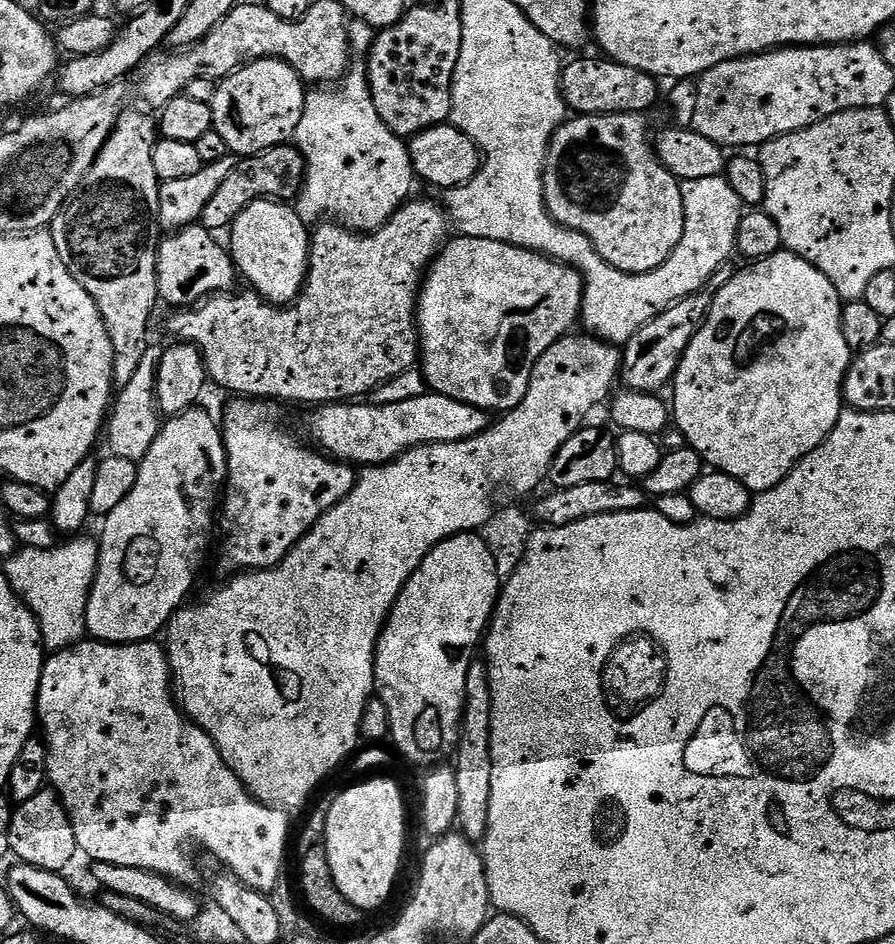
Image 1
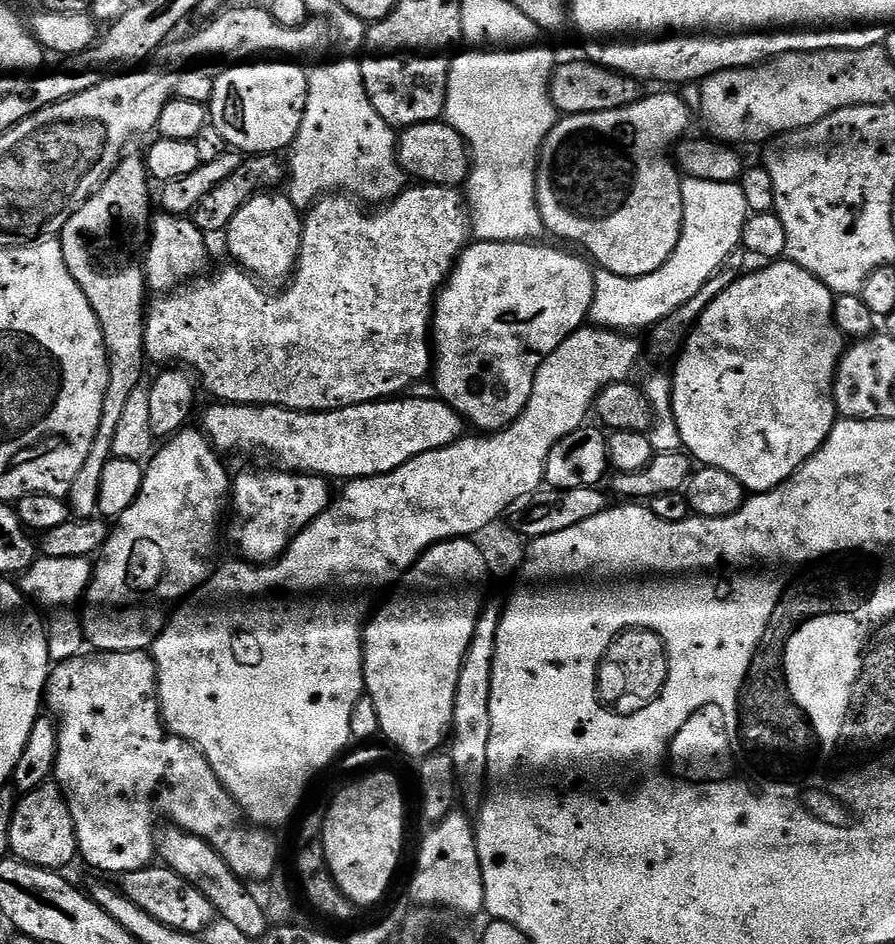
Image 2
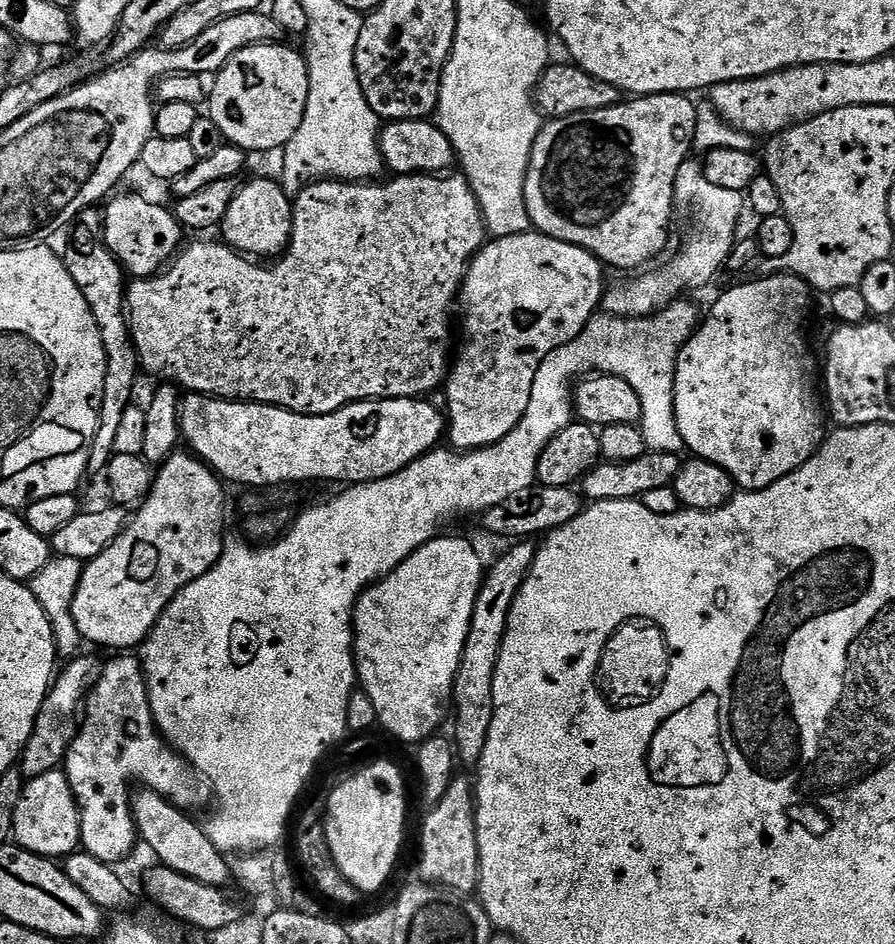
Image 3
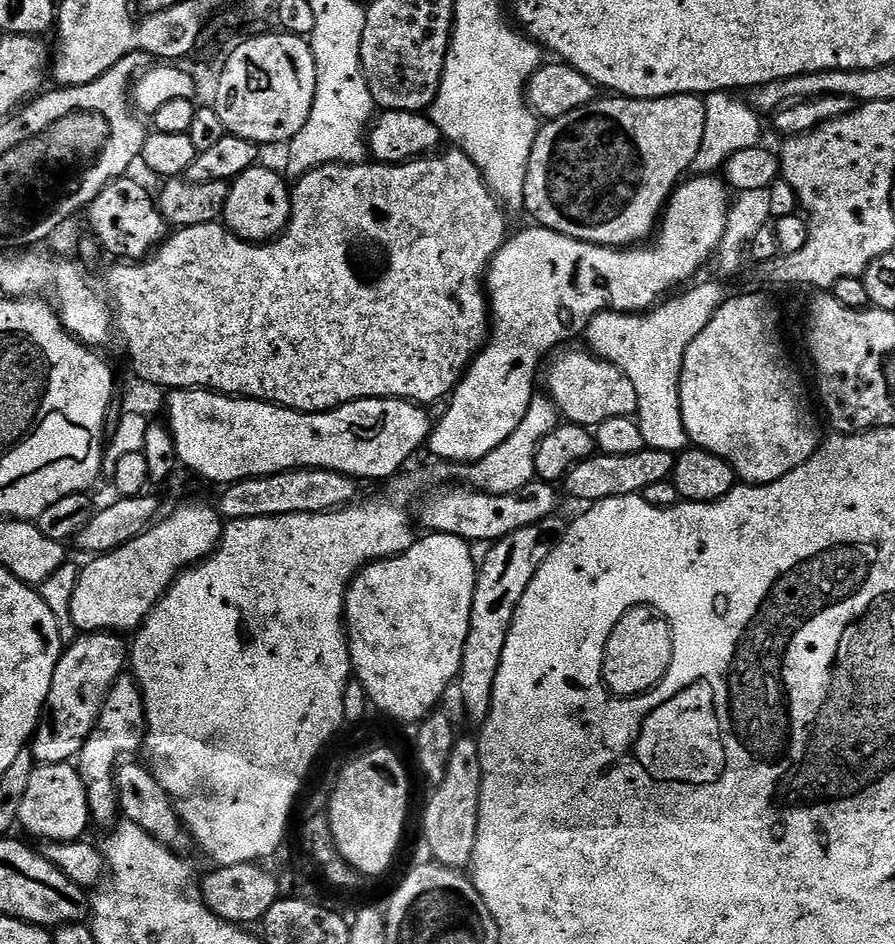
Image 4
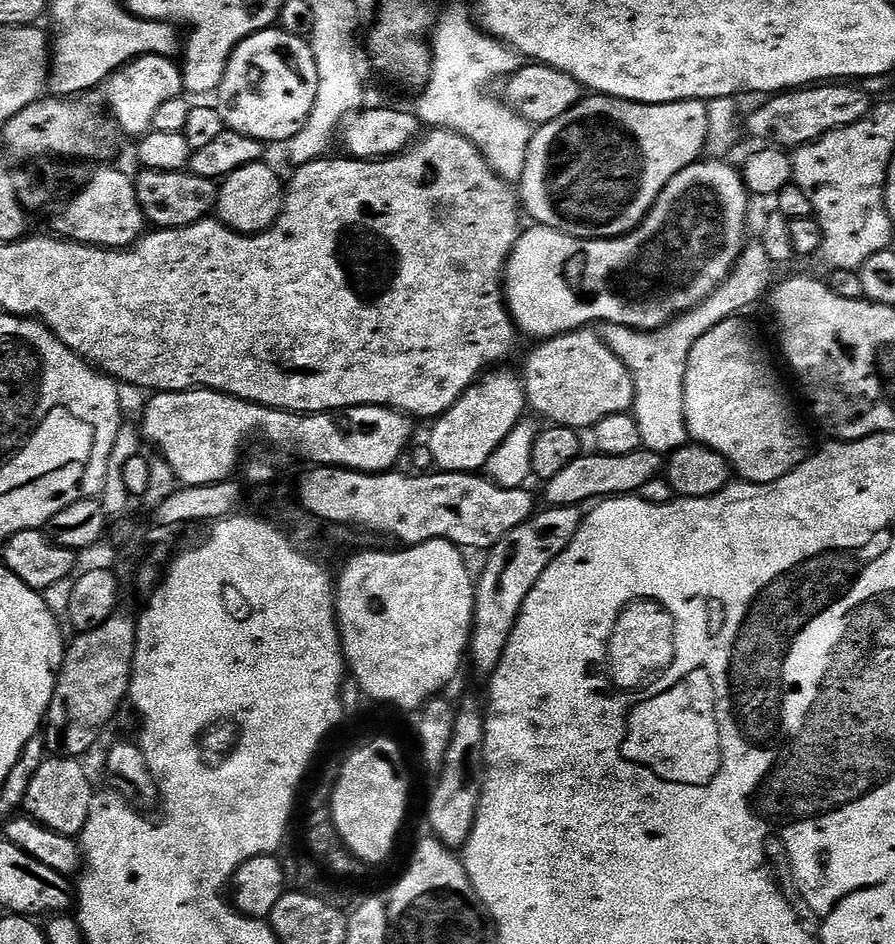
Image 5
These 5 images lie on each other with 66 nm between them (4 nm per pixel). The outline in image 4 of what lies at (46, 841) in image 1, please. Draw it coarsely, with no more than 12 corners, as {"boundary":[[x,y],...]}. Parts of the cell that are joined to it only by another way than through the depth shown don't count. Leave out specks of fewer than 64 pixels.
{"boundary":[[75,763],[33,767],[18,824],[34,839],[85,839],[92,820]]}

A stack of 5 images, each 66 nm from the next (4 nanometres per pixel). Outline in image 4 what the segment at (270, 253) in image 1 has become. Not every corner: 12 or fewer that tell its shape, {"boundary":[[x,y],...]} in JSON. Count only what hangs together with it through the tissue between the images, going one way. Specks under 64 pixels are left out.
{"boundary":[[268,168],[231,181],[222,217],[249,242],[292,218],[289,181]]}

